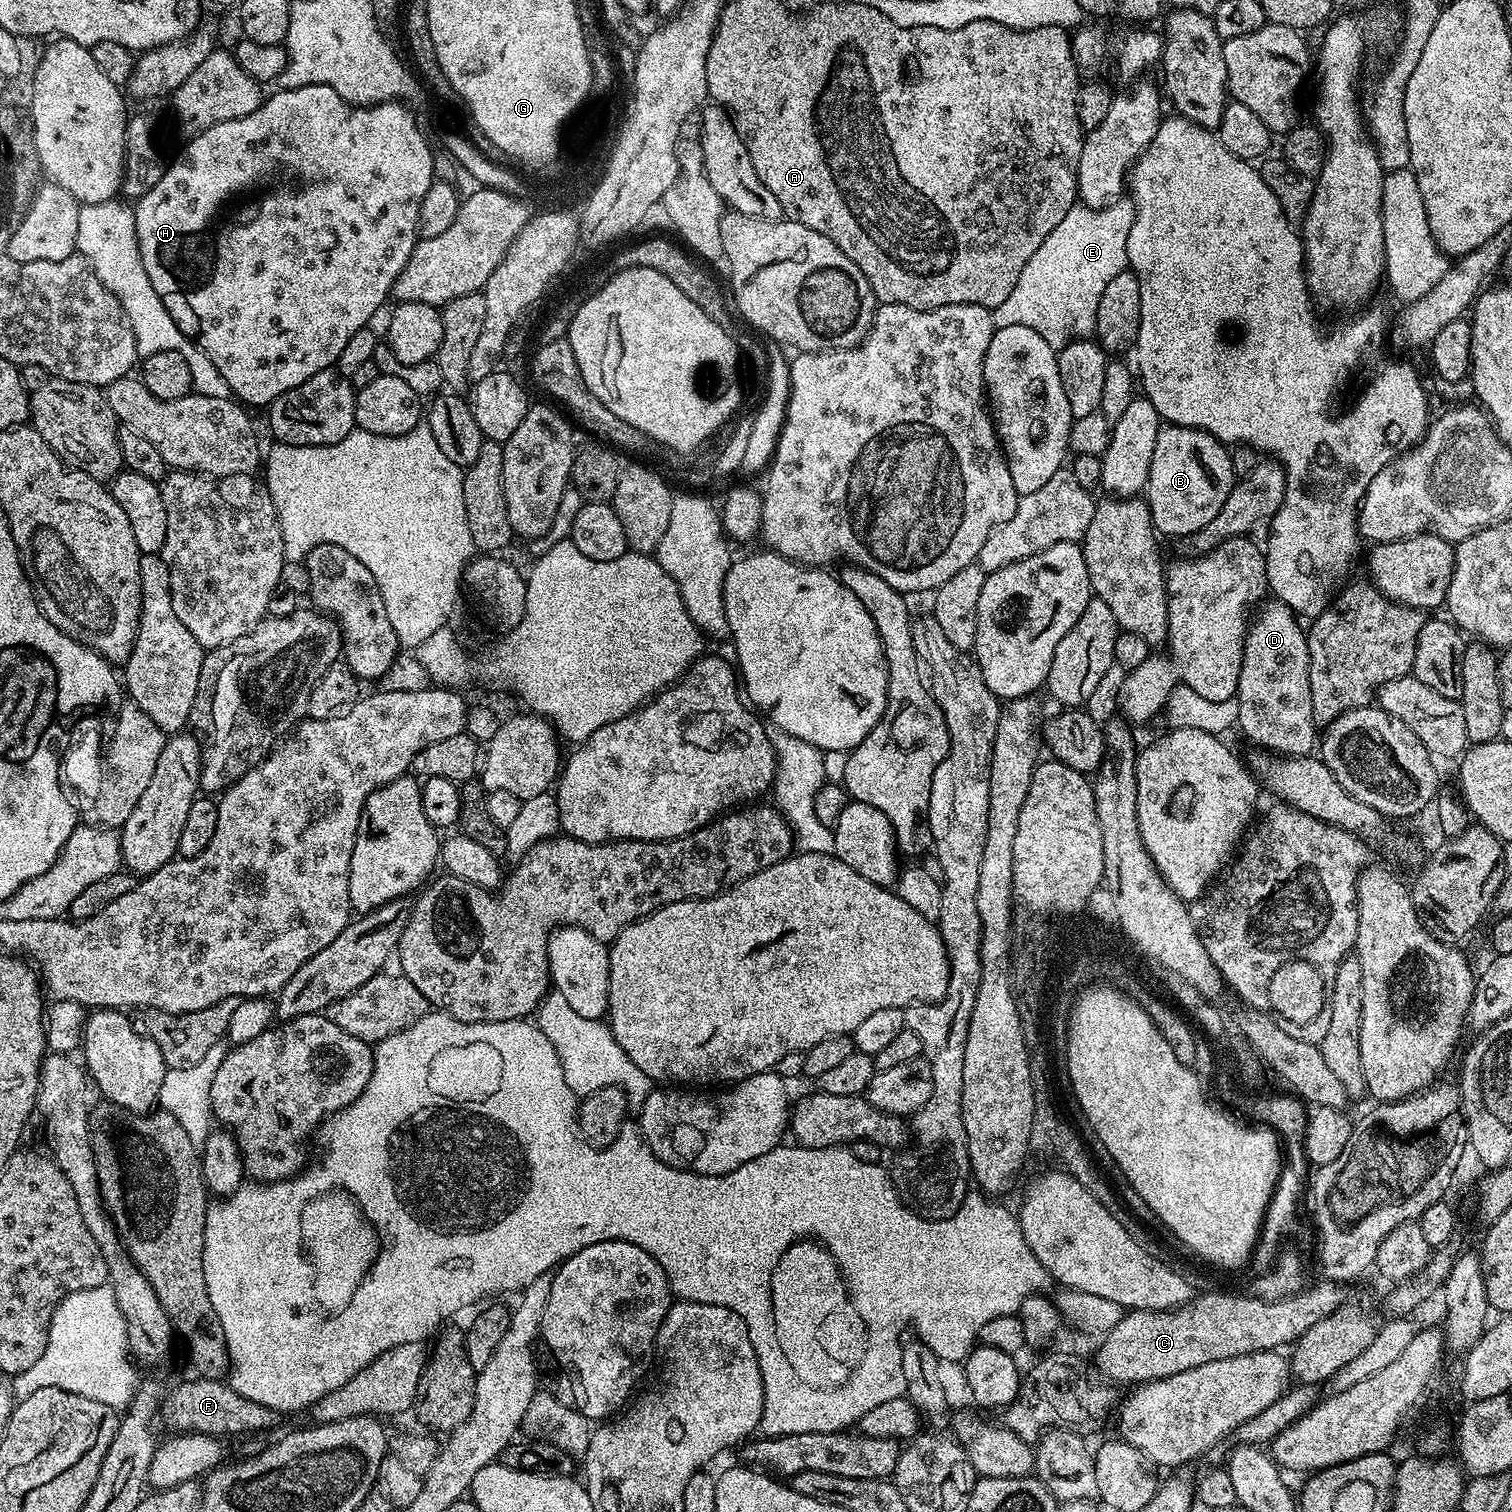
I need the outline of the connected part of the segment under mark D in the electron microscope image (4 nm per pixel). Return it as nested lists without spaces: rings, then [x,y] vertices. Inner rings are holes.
[[[1268,598],[1259,605],[1256,617],[1251,617],[1244,637],[1244,657],[1235,698],[1239,702],[1238,728],[1254,740],[1261,749],[1285,756],[1307,756],[1317,747],[1318,725],[1312,721],[1310,694],[1310,650],[1301,621],[1282,601]]]

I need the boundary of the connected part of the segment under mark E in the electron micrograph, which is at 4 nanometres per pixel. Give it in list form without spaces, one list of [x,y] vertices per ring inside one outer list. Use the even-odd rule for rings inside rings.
[[[1083,202],[1073,204],[1066,218],[1050,230],[1050,238],[1034,250],[1034,258],[1022,266],[1010,298],[991,309],[993,329],[1030,326],[1057,350],[1073,340],[1091,337],[1106,285],[1128,268],[1126,242],[1135,220],[1136,210],[1128,202],[1113,202],[1107,208],[1090,208]]]

